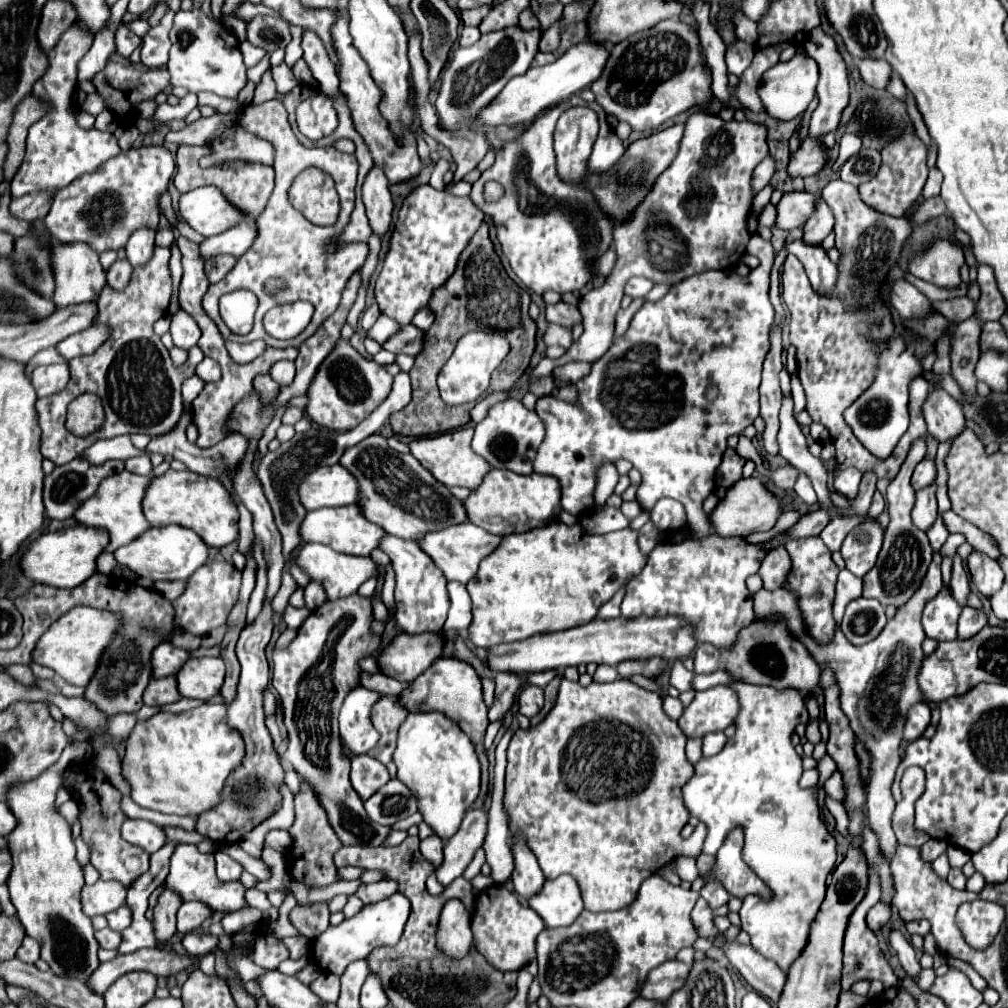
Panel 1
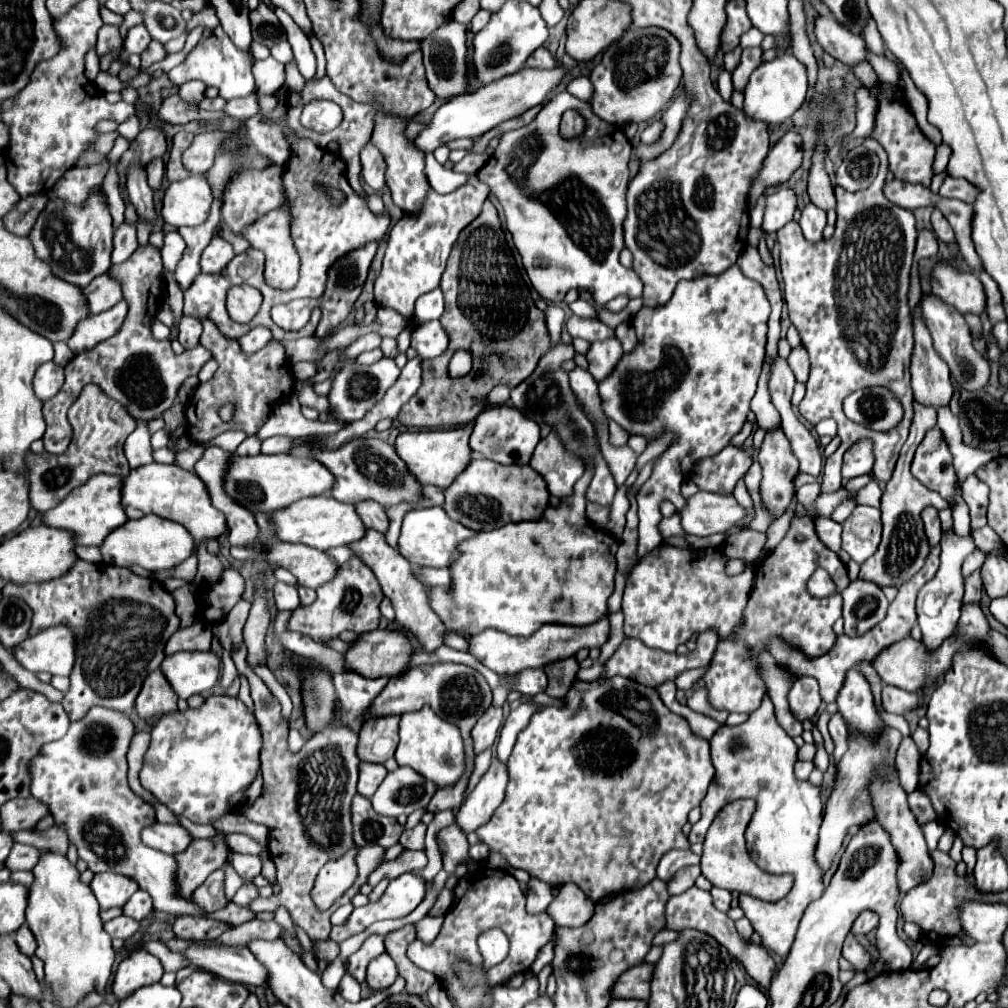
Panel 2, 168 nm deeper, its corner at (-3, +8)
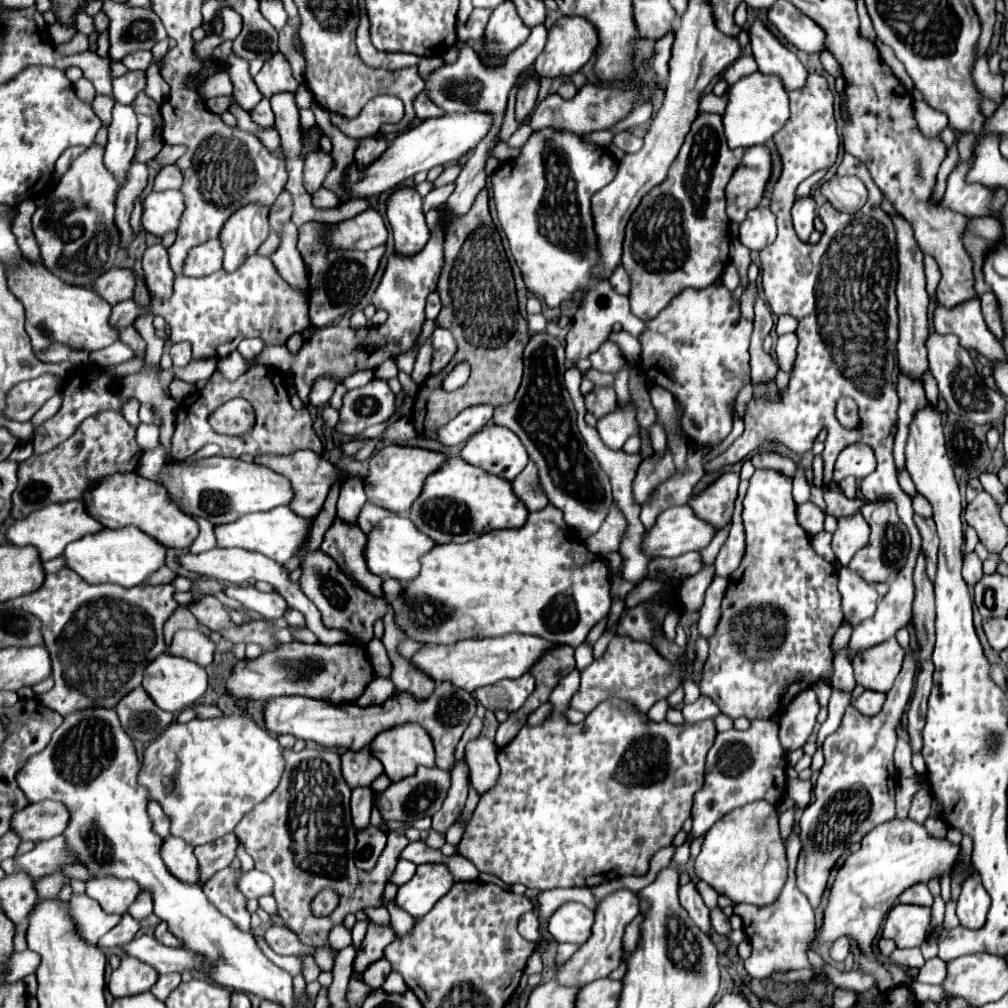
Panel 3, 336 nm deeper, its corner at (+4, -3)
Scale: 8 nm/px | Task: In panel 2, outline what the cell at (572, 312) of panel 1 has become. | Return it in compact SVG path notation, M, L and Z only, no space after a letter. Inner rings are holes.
M575 315L567 321L567 331L569 331L571 337L581 337L581 339L585 339L589 343L605 341L605 339L615 335L615 331L611 327L607 327L599 319L579 319ZM601 333L607 333L607 335L601 335Z

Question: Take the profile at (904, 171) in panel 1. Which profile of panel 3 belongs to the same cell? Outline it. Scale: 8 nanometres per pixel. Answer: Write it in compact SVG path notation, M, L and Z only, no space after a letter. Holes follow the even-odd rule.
M990 216L968 218L962 240L968 256L974 262L974 290L978 296L990 290L982 278L982 264L984 264L986 248L998 238L1000 238L1000 222L996 218L990 218Z

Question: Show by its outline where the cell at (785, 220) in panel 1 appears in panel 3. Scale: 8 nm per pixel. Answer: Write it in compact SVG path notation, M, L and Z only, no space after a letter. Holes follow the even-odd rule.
M754 208L740 224L740 242L750 250L764 250L776 238L776 216L770 208Z

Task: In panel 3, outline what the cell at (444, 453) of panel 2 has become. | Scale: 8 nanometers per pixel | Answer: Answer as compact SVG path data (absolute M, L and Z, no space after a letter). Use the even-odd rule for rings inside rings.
M388 444L384 446L376 456L370 458L370 474L366 476L366 496L368 502L382 506L390 510L392 514L408 514L408 508L412 508L416 496L420 496L420 490L424 488L424 480L444 464L446 456L442 452L432 452L424 448L410 448L410 446L398 446Z

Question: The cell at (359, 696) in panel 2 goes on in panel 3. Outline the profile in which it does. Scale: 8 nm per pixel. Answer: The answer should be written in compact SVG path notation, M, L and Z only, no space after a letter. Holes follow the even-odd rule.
M374 678L372 684L366 686L366 694L362 694L362 696L354 700L354 702L360 707L382 704L382 702L386 702L392 694L394 694L394 684L392 684L392 680Z

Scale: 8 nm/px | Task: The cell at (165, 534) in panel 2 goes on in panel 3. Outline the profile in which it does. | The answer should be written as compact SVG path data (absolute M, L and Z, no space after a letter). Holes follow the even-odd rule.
M124 526L120 530L104 528L96 534L88 534L76 540L76 544L68 544L64 558L68 562L68 568L72 568L90 584L112 582L120 586L138 586L150 574L166 566L166 546L134 526Z

